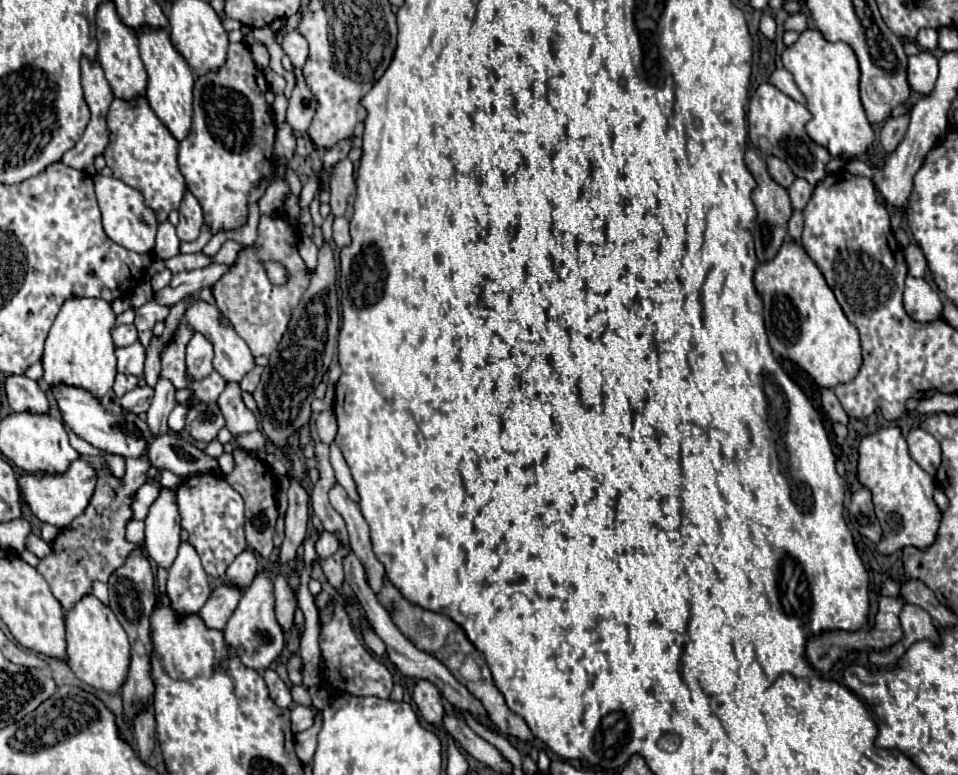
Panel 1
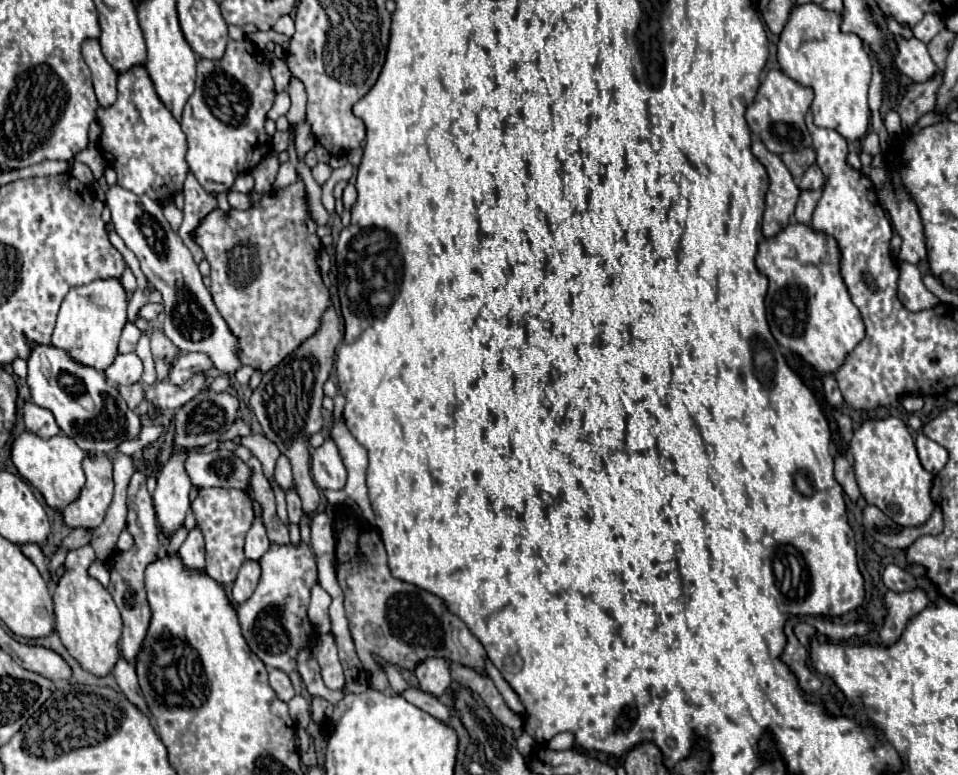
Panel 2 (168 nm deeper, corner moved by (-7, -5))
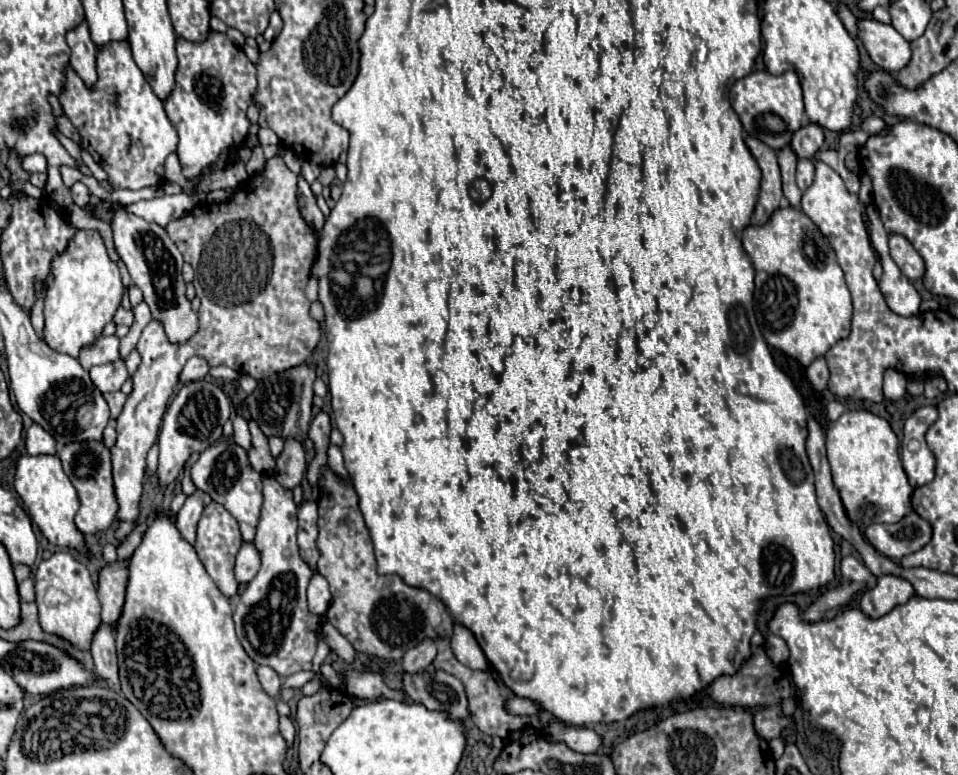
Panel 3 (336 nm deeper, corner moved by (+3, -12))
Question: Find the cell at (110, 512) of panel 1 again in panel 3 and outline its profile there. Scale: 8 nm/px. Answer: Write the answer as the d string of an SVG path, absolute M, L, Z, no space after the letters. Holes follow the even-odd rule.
M192 356L192 358L186 362L186 366L184 366L182 374L180 374L180 382L184 384L184 382L192 382L192 380L206 378L208 368L210 368L210 366L208 366L208 362L206 362L204 358L200 358L200 356Z

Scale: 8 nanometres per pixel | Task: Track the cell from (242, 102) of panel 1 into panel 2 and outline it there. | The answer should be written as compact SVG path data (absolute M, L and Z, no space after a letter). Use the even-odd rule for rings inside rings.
M230 41L222 59L198 61L196 91L184 107L180 125L188 139L186 163L206 193L232 191L236 177L258 167L268 151L272 151L272 137L264 131L266 113L272 109L272 103L274 81L270 77L270 63L252 43Z

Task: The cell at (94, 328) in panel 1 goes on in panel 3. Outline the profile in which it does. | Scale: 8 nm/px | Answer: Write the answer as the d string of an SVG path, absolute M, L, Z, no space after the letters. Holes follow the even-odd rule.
M78 230L68 242L66 250L50 264L44 298L44 342L56 350L78 358L78 352L88 342L94 342L102 328L112 322L112 314L120 306L124 292L118 266L108 256L104 240L96 230Z

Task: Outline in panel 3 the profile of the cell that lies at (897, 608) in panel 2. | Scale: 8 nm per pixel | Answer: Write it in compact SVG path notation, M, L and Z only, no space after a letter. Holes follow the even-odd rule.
M884 574L884 576L878 576L874 588L862 594L860 608L872 618L880 618L880 614L886 614L888 610L892 610L892 606L906 602L912 594L914 594L914 588L908 580L894 574Z

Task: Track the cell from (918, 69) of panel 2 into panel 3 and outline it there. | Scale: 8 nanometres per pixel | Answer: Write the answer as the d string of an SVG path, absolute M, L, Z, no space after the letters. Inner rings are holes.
M858 18L858 38L878 68L898 72L908 62L910 44L890 26L874 18Z

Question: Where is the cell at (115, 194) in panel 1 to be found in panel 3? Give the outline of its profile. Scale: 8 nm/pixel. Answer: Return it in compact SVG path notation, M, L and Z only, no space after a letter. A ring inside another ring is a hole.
M116 212L112 220L114 232L114 246L122 256L132 282L142 290L144 302L150 306L152 316L164 324L164 330L170 342L186 342L196 332L196 312L190 308L190 302L184 296L184 280L182 280L182 254L178 252L176 244L168 238L166 230L154 222L146 222L140 216Z

